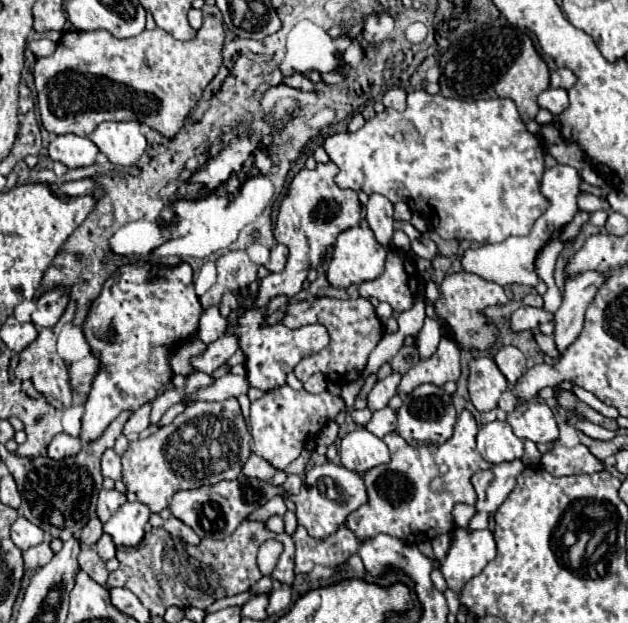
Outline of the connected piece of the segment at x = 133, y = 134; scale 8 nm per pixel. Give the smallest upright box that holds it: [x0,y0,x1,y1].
[90,121,146,165]

